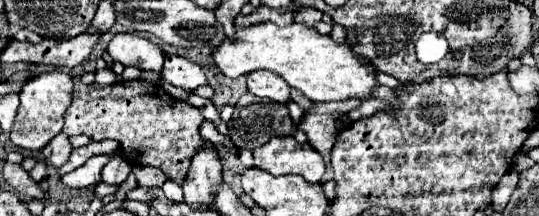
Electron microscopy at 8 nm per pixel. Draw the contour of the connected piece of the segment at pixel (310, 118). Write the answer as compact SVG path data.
M348 99L340 103L314 103L312 109L304 115L298 129L308 135L308 143L322 157L330 157L336 139L336 119L340 119L358 105L362 105L362 101L358 99Z

